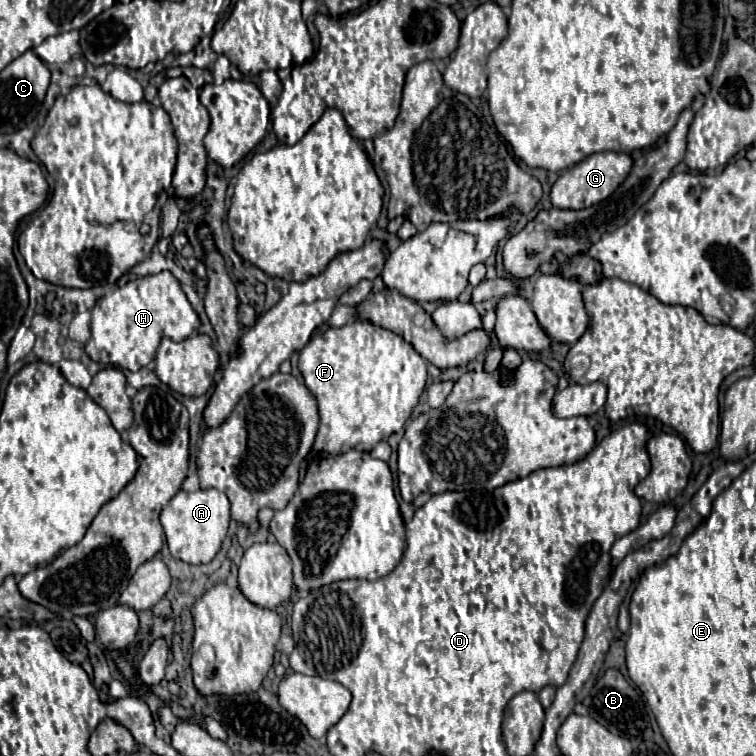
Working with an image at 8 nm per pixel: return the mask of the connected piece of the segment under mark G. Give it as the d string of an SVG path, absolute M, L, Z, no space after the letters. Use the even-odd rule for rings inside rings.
M600 152L584 158L578 162L574 168L568 168L554 184L550 190L550 202L554 208L564 208L564 210L580 210L588 208L592 204L598 204L606 200L628 176L632 168L632 158L628 154L618 154L618 152Z

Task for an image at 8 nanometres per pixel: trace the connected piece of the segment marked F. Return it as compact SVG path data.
M362 320L318 332L300 352L298 368L304 376L306 388L316 398L320 412L320 426L314 450L334 456L346 454L350 449L370 452L380 440L402 430L426 386L426 360L398 334Z

